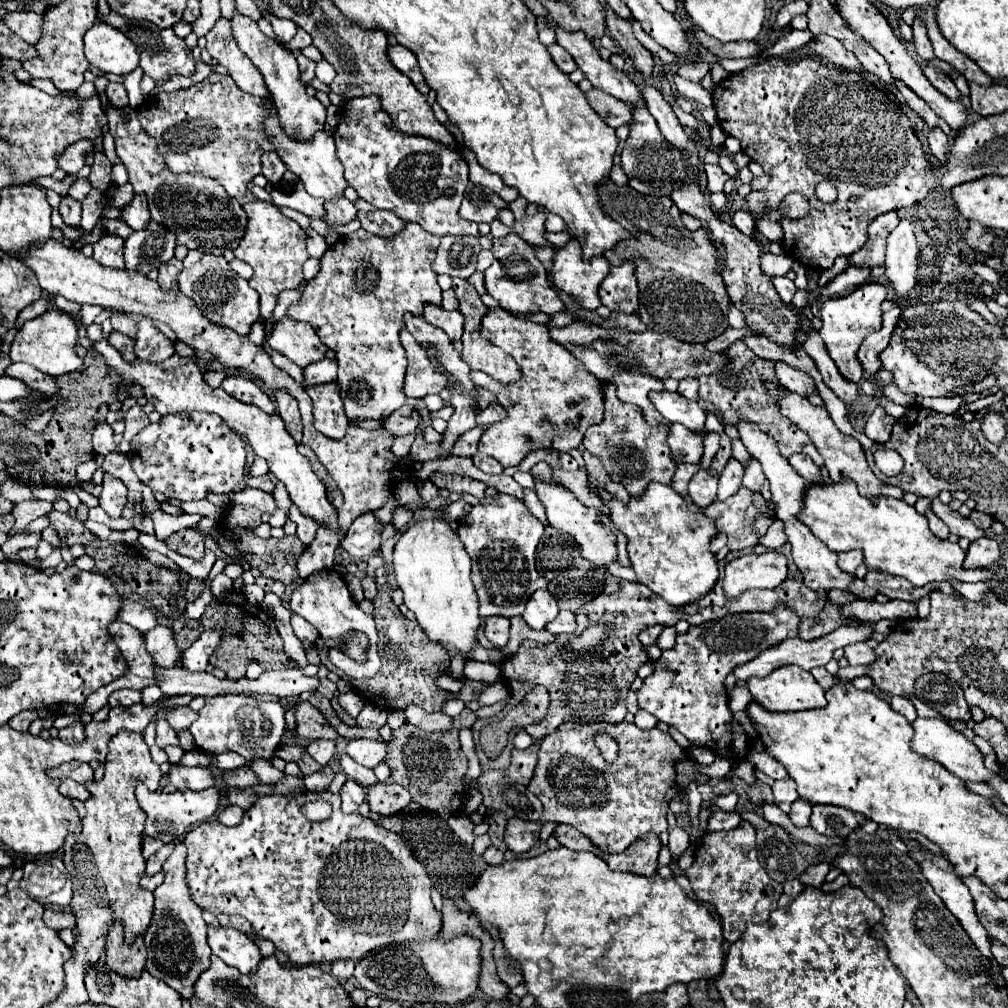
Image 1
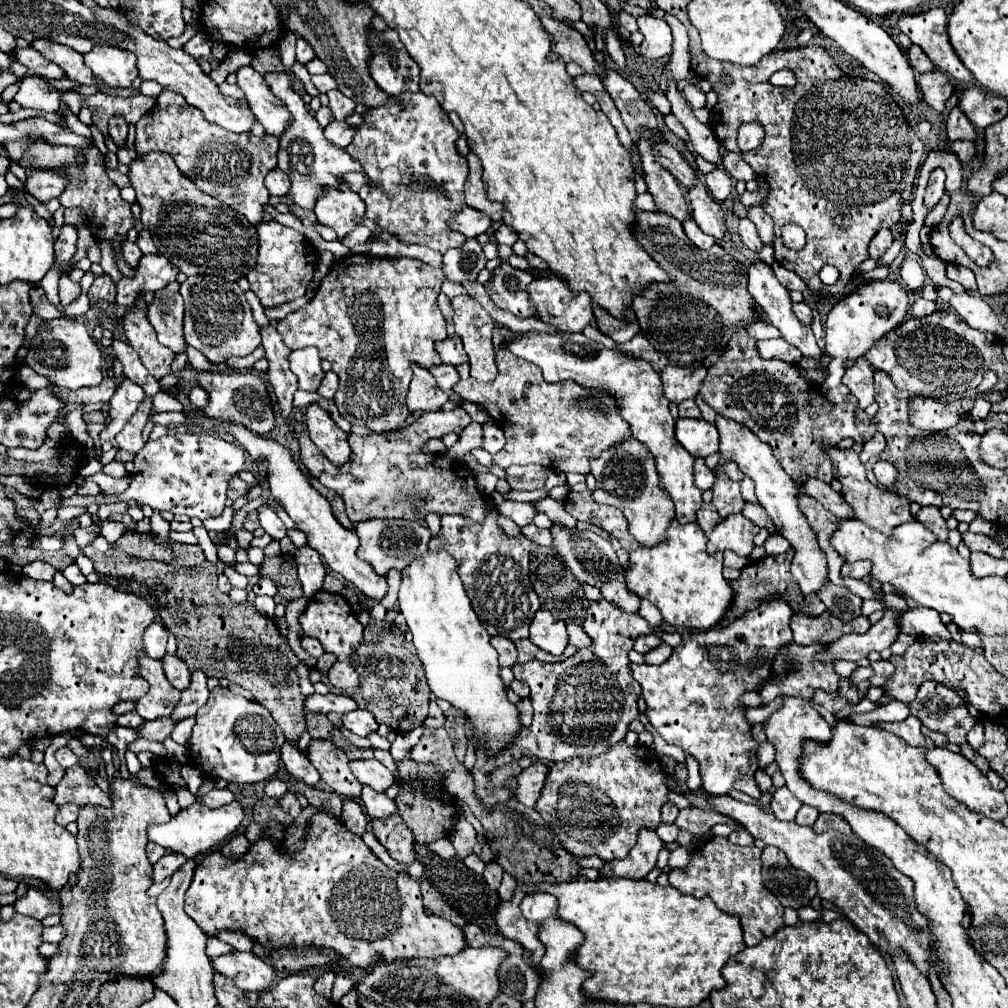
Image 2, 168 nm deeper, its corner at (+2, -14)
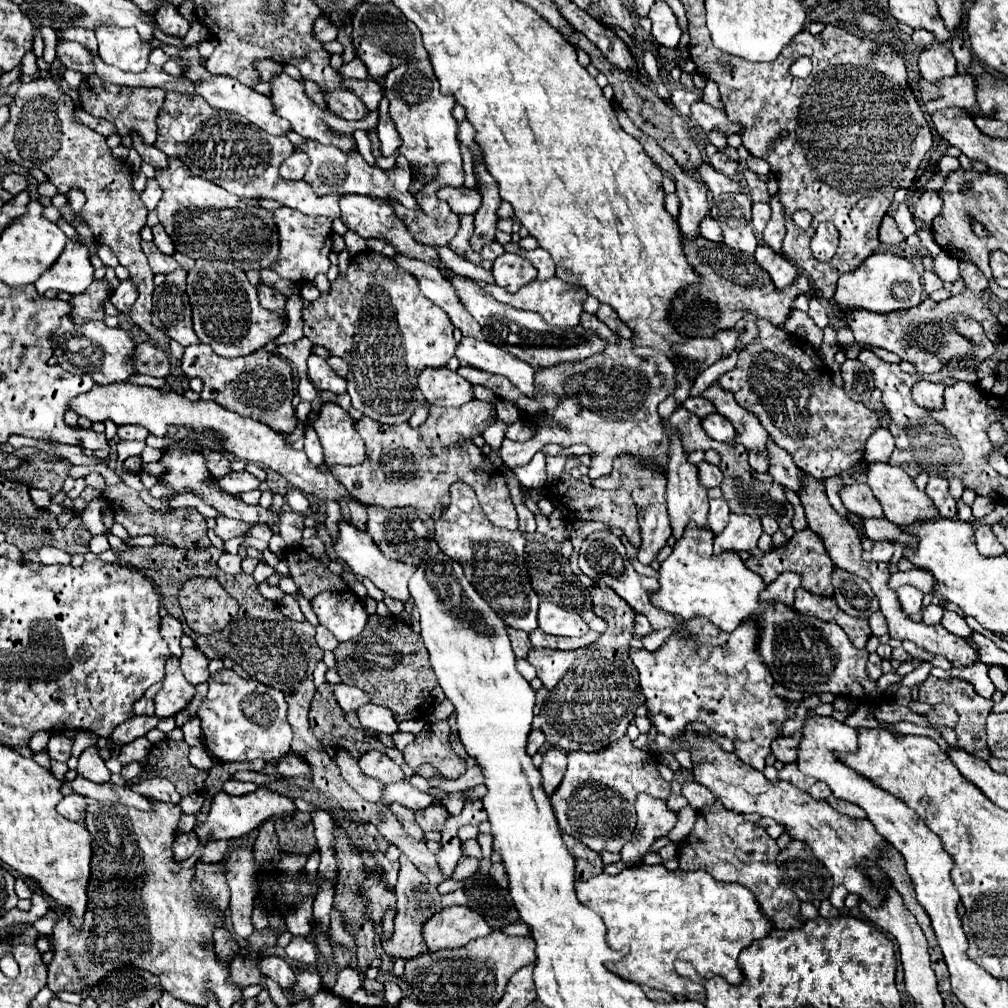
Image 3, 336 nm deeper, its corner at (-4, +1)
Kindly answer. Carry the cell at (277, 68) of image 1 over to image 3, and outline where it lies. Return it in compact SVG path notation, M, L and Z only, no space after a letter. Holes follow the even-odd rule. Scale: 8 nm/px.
M308 140L302 148L310 156L310 166L308 166L308 176L304 178L306 182L316 188L316 192L342 192L342 194L362 194L362 196L372 196L372 198L382 198L382 200L394 200L404 204L410 210L416 210L416 200L408 194L408 186L412 182L412 170L408 160L404 156L398 156L398 168L396 170L378 170L372 168L364 162L364 158L358 154L356 156L344 156L338 148L332 146L322 146L316 144L314 140Z

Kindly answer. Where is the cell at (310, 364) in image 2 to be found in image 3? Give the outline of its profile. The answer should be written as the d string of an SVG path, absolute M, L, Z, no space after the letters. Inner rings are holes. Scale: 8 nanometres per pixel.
M320 356L308 358L308 376L318 390L330 390L334 394L346 394L346 380L336 376L328 362Z

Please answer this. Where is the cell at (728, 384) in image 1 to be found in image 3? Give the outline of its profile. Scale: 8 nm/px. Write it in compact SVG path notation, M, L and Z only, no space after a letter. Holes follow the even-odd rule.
M756 320L756 324L760 328L758 342L738 354L736 368L718 380L720 386L732 392L734 398L760 420L760 424L770 432L770 438L786 452L790 452L800 470L816 476L818 480L826 480L834 474L850 470L862 460L864 446L870 434L880 428L878 416L862 402L854 402L844 396L844 390L832 382L830 370L824 360L808 342L798 340L794 334L788 334L774 324L768 324L766 320Z

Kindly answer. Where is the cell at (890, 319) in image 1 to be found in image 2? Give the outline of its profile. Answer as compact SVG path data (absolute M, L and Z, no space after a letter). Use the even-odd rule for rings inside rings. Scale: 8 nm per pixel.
M866 357L858 359L852 367L846 369L844 383L858 399L860 409L866 409L870 403L874 403L874 367Z

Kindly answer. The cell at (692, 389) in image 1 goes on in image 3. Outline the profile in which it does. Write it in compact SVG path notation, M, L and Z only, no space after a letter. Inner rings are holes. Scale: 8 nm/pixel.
M696 396L696 398L688 398L684 404L682 404L686 410L690 410L690 412L694 412L698 418L706 418L708 414L714 414L716 410L712 408L712 404L706 400L706 398L702 398L702 396Z

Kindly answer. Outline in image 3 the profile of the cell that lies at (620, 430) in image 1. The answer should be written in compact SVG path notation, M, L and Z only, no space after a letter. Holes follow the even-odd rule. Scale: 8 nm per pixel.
M616 460L614 472L610 476L602 476L592 482L596 488L624 488L632 494L636 506L638 506L638 520L640 520L640 534L642 534L642 546L638 550L638 560L646 566L650 566L666 540L672 536L672 528L668 524L668 510L666 510L666 478L656 466L636 464L636 460Z

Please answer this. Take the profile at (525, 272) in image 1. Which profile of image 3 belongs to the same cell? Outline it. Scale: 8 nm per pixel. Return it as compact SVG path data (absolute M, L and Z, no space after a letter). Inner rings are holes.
M504 252L494 260L492 272L494 272L496 284L506 288L508 292L518 292L524 284L536 278L536 268L532 266L530 260L508 252Z

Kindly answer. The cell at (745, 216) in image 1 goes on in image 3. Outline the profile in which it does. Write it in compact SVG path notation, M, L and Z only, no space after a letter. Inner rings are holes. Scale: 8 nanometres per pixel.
M754 202L752 204L752 226L754 226L754 230L762 232L768 220L770 220L770 204L768 202Z

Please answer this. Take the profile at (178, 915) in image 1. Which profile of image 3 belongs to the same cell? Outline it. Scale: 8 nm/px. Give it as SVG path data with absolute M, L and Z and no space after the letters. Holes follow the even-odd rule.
M212 840L212 842L208 842L200 860L208 862L208 864L216 864L216 862L226 860L228 852L230 852L230 842L228 840Z

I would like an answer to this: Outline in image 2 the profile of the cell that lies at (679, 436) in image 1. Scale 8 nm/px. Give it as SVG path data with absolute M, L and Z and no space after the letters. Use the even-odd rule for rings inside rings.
M696 459L694 461L694 483L696 483L696 487L706 491L706 489L710 489L714 485L714 481L716 481L716 477L714 477L712 469L706 467L704 459Z

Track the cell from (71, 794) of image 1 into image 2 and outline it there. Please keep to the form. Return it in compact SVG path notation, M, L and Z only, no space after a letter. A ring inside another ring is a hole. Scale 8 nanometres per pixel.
M66 803L66 805L62 805L62 807L58 809L56 821L58 821L60 825L68 825L68 823L72 823L72 821L78 819L78 811L80 811L80 807L78 807L76 803Z

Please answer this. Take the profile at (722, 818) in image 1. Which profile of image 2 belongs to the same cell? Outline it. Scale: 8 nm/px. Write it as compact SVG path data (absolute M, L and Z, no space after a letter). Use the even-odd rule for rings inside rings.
M740 829L740 831L732 831L728 835L728 841L738 843L738 845L750 845L750 843L754 843L754 837L746 829Z

